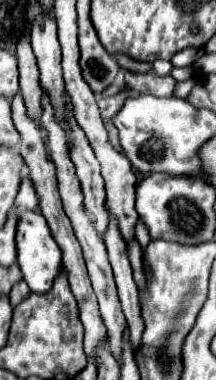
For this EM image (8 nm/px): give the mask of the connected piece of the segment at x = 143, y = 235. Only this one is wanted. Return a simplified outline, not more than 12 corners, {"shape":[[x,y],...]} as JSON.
{"shape":[[141,218],[135,224],[135,236],[141,248],[151,242],[149,230]]}

